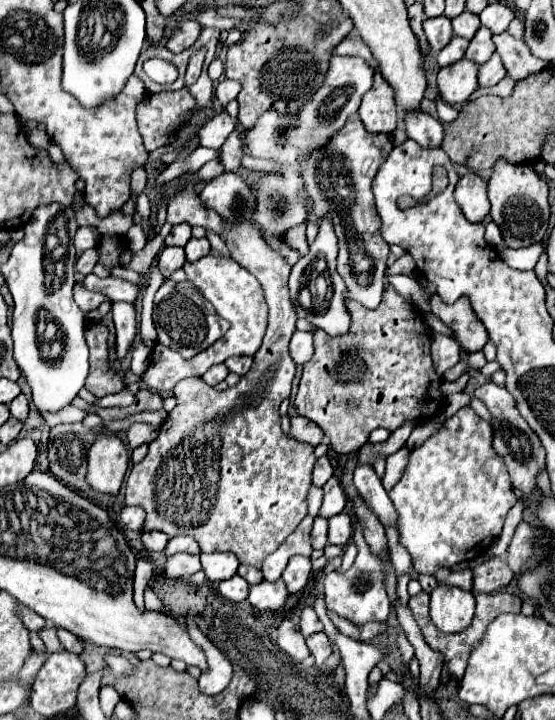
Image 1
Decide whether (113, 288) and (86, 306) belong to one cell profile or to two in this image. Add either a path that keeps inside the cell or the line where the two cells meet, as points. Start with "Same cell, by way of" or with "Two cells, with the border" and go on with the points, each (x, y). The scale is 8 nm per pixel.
Two cells, with the border (79, 281), (80, 286), (82, 286), (82, 288), (85, 288), (89, 291), (97, 291), (99, 293), (102, 293), (104, 296), (108, 297), (108, 300)

